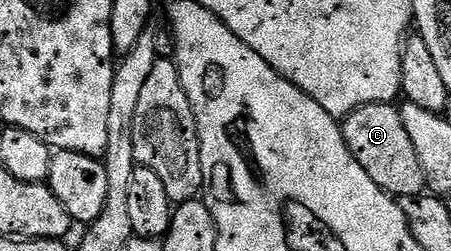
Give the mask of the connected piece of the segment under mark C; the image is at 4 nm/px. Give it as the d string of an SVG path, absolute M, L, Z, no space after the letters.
M395 103L367 104L355 108L349 116L343 117L342 127L344 141L354 154L358 166L378 182L383 192L397 198L401 196L419 196L425 191L422 162L418 162L418 150L414 150L414 142L410 142L410 134L406 134L406 126L402 123L400 109Z

